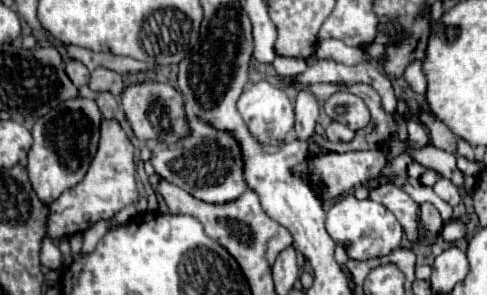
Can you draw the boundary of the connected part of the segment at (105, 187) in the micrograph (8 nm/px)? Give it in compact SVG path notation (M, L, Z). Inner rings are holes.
M102 119L102 137L98 153L90 163L86 177L72 189L66 189L52 205L48 215L48 237L58 241L60 237L70 237L74 233L84 233L92 223L100 219L110 219L128 203L138 201L138 189L134 181L134 147L128 141L118 121Z

